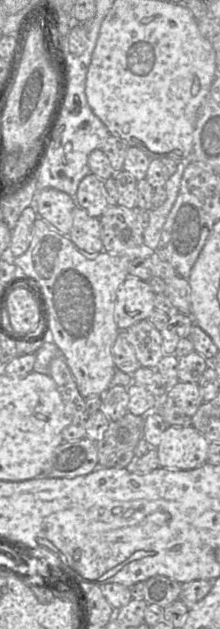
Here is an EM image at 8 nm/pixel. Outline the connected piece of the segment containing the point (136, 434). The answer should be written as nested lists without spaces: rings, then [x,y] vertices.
[[[127,413],[121,419],[111,421],[104,436],[96,442],[98,464],[103,468],[126,468],[136,457],[135,448],[144,436],[145,417]]]

